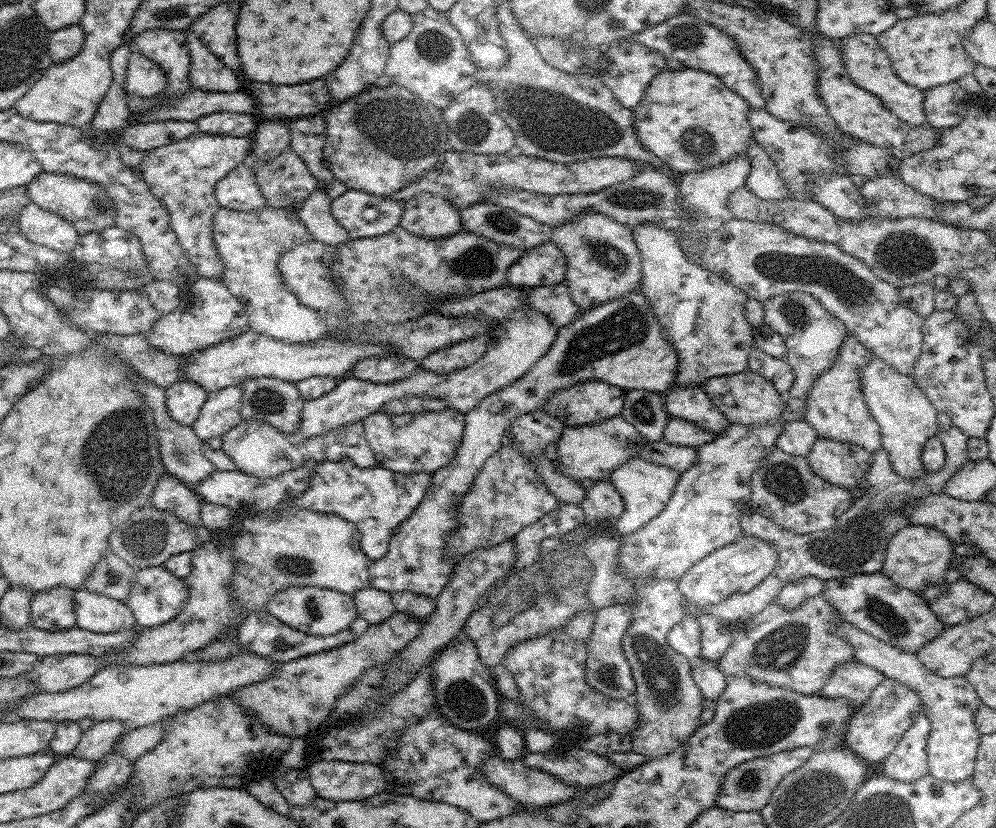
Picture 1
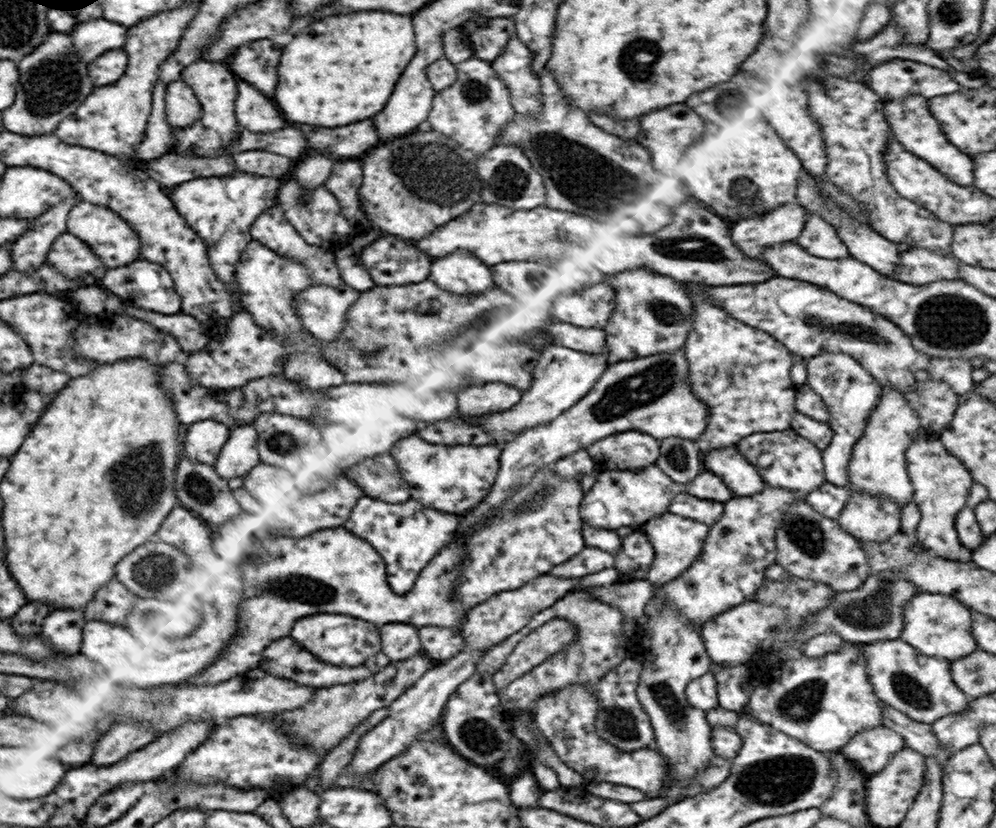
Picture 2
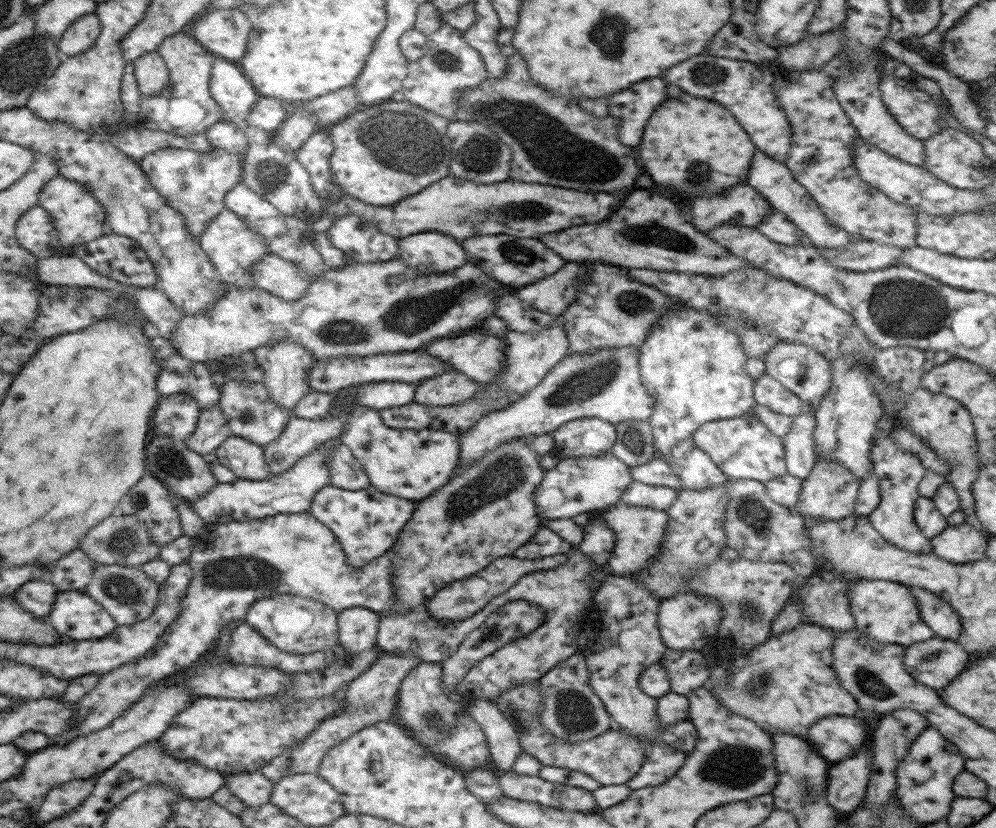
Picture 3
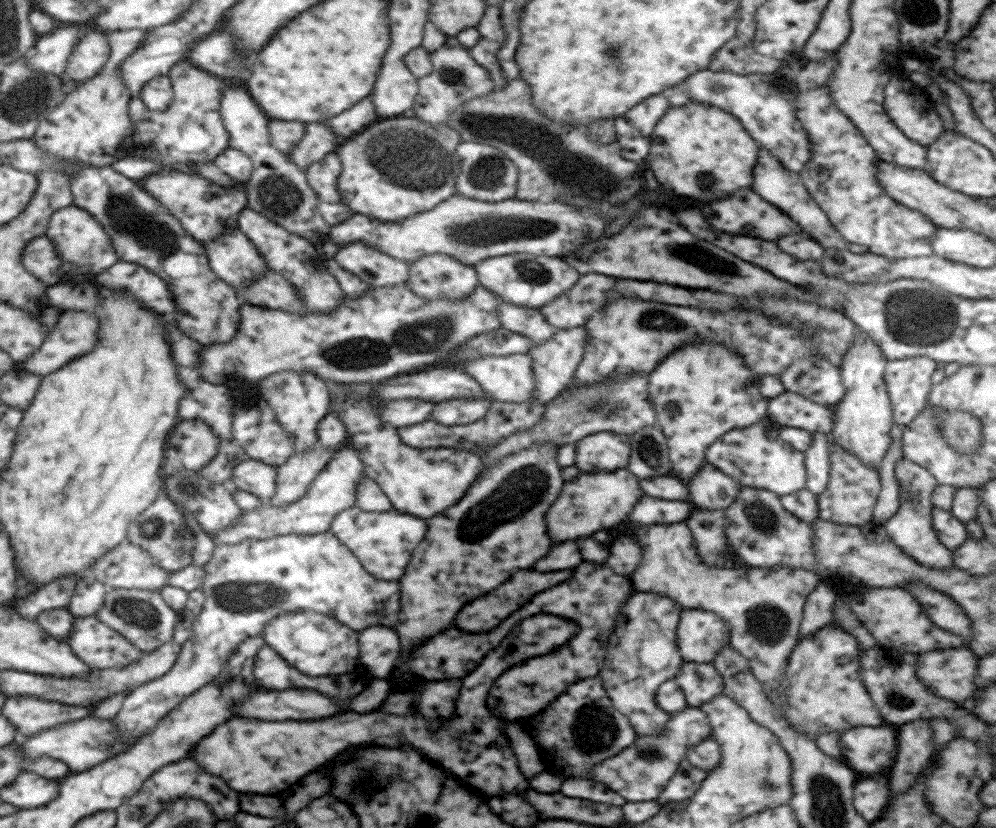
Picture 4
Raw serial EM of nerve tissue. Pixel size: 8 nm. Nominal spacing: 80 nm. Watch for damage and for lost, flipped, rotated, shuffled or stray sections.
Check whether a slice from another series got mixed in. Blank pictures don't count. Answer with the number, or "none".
none

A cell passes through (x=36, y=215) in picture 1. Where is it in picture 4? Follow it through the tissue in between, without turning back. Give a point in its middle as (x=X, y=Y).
(x=40, y=259)

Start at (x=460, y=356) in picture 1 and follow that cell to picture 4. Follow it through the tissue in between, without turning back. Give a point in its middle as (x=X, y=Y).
(x=449, y=413)

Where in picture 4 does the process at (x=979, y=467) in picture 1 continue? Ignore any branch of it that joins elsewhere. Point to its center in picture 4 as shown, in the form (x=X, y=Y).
(x=978, y=556)

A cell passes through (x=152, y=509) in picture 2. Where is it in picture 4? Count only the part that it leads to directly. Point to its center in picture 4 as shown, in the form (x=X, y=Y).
(x=89, y=456)

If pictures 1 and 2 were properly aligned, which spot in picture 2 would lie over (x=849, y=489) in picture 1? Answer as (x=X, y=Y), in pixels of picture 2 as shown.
(x=879, y=552)

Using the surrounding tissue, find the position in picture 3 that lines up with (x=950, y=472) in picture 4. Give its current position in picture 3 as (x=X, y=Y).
(x=933, y=464)

